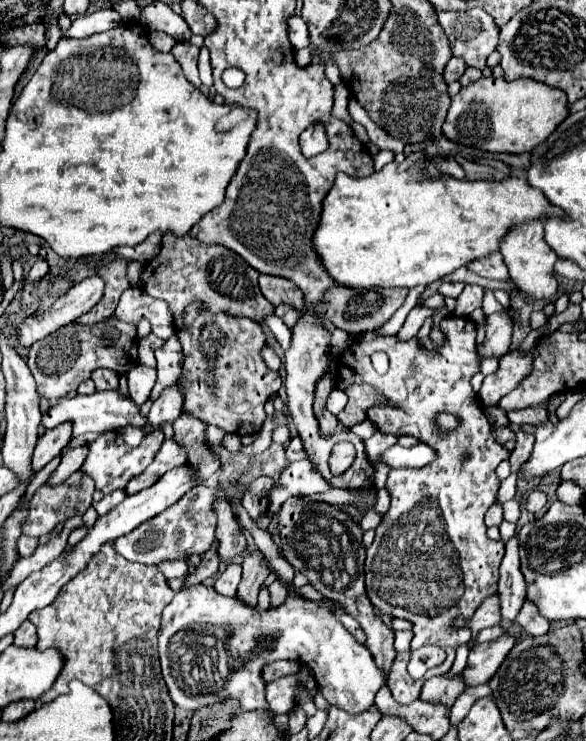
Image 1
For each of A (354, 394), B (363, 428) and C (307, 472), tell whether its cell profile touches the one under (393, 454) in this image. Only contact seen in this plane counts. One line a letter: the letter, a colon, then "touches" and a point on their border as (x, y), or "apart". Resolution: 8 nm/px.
A: apart
B: apart
C: apart

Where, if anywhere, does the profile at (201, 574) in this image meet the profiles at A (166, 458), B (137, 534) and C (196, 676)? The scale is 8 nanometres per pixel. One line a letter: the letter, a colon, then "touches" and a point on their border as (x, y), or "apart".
A: apart
B: touches (210, 547)
C: touches (193, 584)

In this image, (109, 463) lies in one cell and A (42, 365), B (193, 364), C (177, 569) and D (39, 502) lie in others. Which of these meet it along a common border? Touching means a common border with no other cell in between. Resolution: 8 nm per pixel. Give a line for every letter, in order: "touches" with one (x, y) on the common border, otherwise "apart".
A: apart
B: apart
C: apart
D: touches (88, 476)

